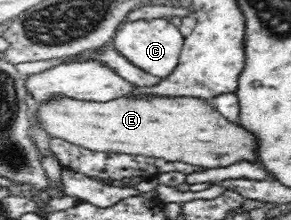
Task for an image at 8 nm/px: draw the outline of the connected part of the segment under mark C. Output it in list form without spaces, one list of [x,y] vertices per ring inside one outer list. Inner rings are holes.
[[[157,17],[152,19],[139,19],[125,21],[117,27],[110,45],[121,55],[125,56],[131,65],[141,68],[149,75],[165,78],[173,73],[179,62],[178,58],[185,37],[170,20]]]

